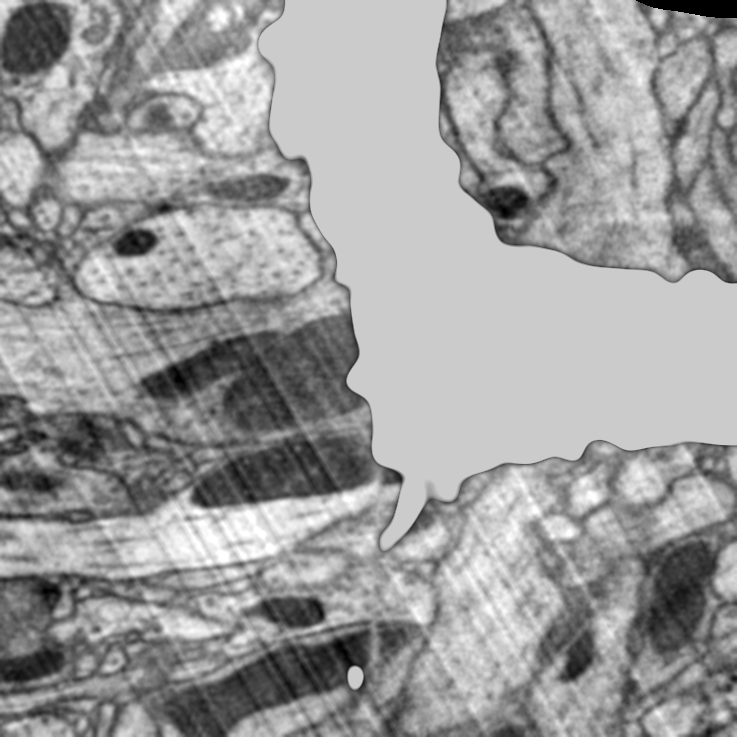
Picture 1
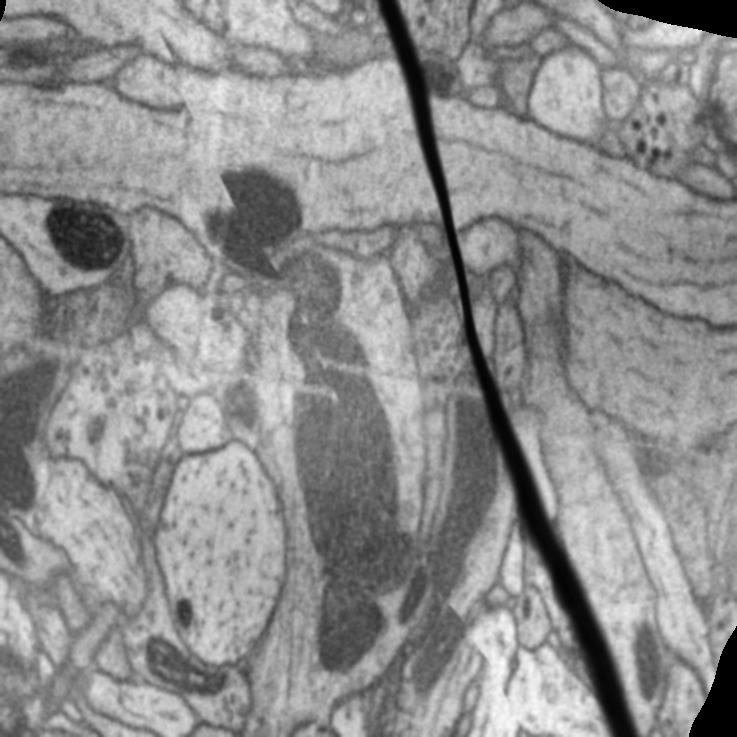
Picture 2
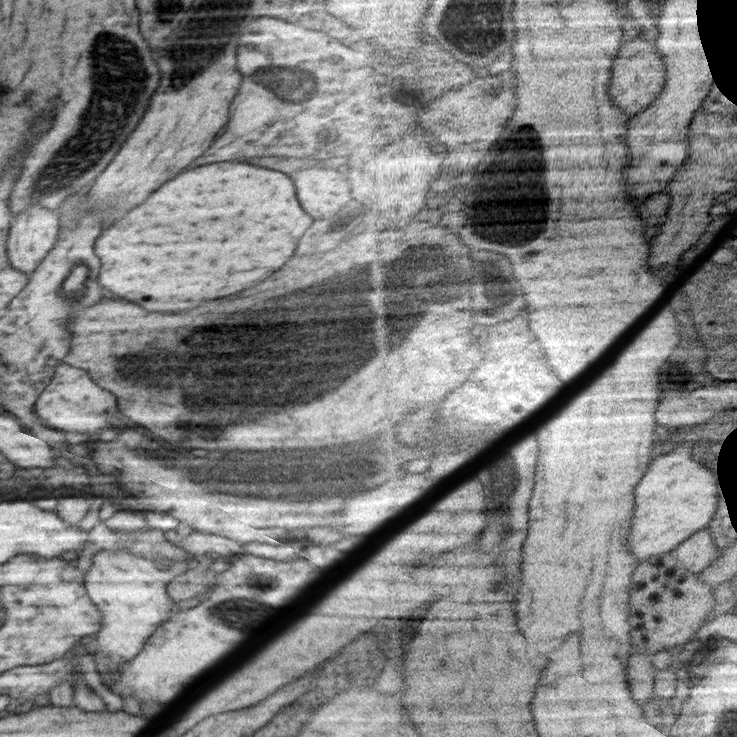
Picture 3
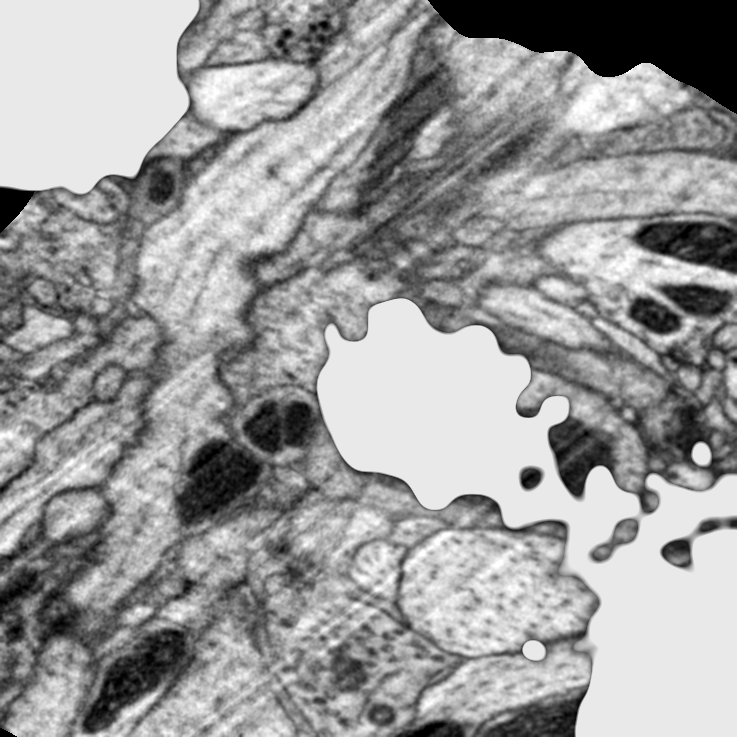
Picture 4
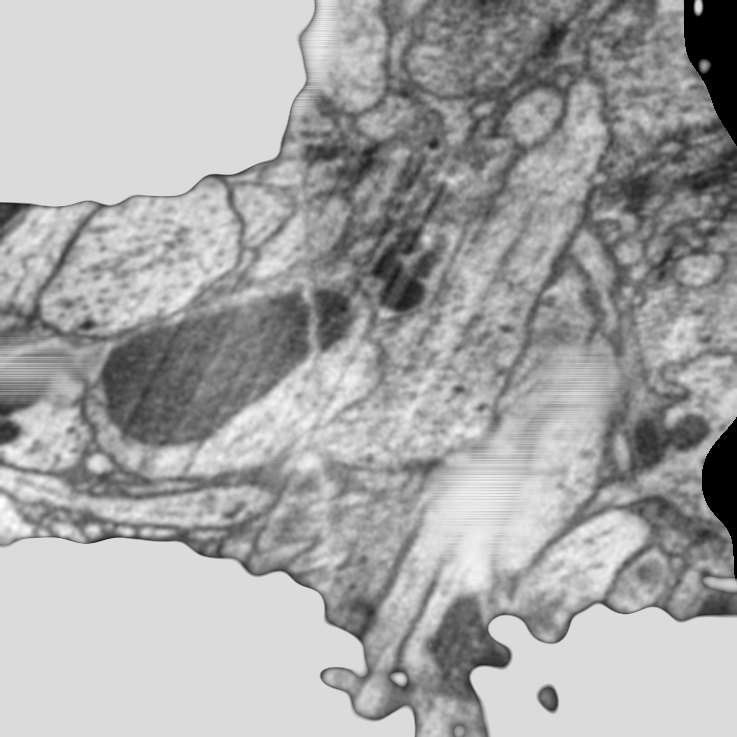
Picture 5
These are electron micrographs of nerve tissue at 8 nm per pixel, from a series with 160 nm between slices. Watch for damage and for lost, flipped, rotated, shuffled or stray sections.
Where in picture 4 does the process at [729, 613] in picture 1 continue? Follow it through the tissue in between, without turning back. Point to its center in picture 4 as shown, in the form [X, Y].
[245, 44]

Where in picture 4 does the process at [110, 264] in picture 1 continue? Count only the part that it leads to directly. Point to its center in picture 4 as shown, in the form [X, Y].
[470, 592]

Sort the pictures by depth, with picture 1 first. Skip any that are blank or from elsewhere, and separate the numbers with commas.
1, 2, 3, 4, 5

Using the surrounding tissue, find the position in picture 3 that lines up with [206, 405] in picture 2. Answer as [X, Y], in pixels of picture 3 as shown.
[338, 179]

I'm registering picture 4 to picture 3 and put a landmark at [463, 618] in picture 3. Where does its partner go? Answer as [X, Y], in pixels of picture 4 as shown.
[476, 136]

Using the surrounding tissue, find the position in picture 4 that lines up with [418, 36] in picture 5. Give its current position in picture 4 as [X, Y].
[154, 625]

